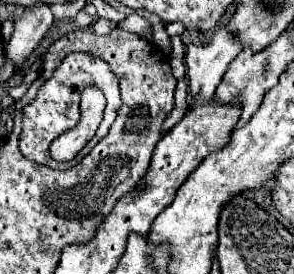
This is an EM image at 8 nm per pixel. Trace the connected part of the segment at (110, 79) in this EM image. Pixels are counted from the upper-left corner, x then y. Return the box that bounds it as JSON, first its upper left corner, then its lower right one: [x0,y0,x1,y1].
[85,54,121,142]

